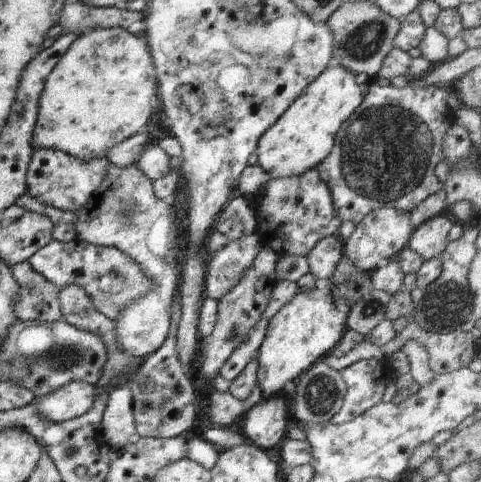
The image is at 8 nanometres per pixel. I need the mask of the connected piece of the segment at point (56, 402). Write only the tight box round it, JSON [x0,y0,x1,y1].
[34,381,100,422]

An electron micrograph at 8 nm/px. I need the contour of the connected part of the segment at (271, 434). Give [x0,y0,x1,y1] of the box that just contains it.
[244,395,288,455]

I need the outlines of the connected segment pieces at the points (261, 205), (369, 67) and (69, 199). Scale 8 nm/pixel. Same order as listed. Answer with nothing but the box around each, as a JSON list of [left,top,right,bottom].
[[252,169,342,257],[324,1,401,76],[26,149,111,212]]

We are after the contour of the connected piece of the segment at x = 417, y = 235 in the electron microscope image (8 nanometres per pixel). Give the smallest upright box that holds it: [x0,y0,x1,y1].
[407,213,457,261]

